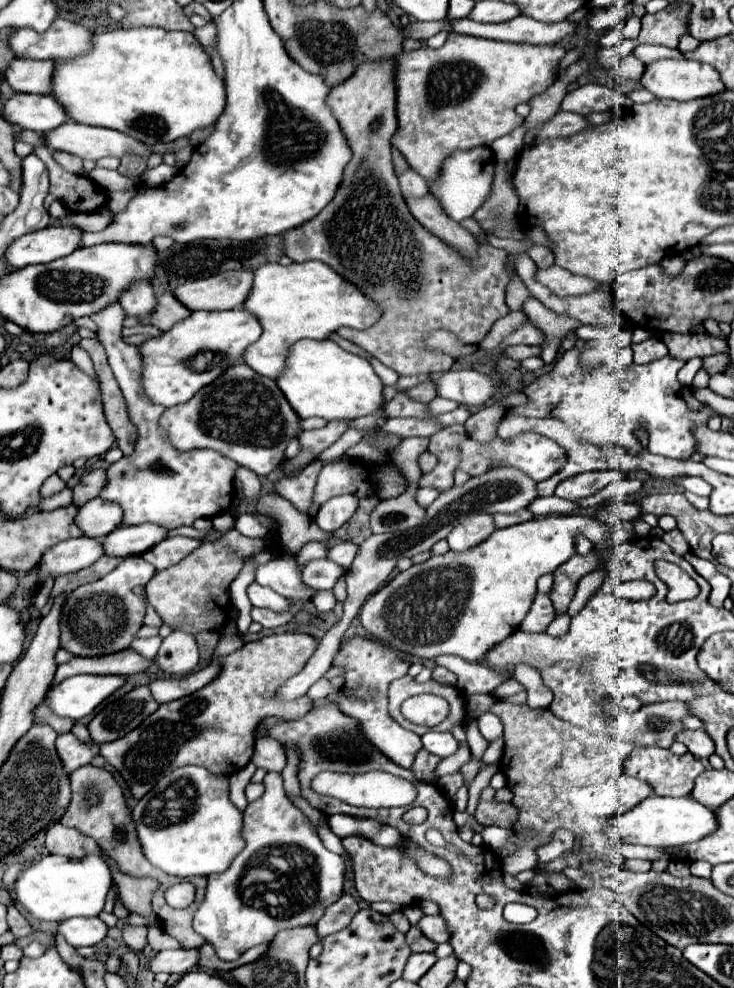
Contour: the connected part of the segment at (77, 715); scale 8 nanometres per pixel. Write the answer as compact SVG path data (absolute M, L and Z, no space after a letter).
M74 675L48 689L44 703L56 717L82 719L90 715L106 697L124 685L124 677L110 675Z

